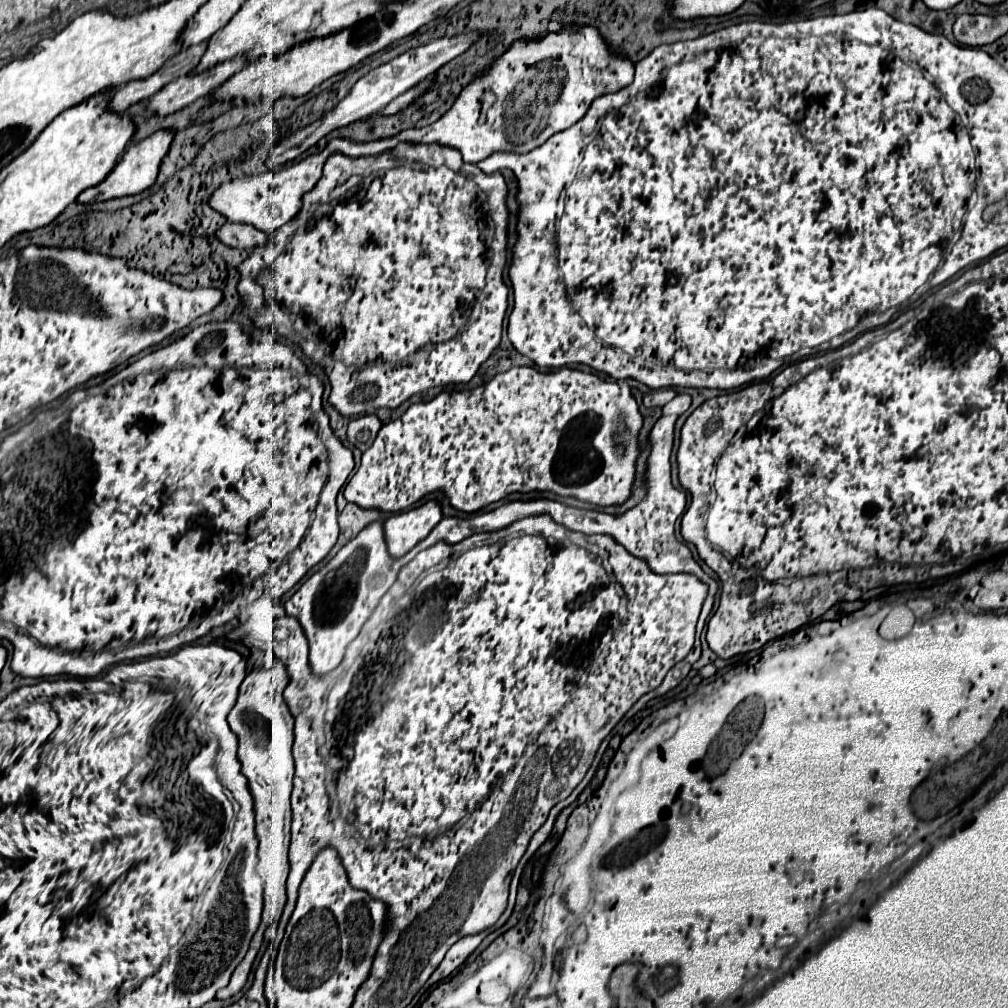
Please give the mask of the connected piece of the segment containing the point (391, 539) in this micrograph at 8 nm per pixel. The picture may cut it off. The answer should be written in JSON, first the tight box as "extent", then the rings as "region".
{"extent":[384,500,442,558],"region":[[[428,500],[422,506],[392,514],[384,522],[390,554],[398,558],[404,556],[410,548],[414,548],[420,540],[424,540],[440,520],[442,508],[436,500]]]}

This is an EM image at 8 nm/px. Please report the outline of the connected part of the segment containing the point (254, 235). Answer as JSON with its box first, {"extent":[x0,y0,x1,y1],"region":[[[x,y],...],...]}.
{"extent":[216,222,266,252],"region":[[[226,222],[218,228],[216,238],[232,248],[242,248],[246,252],[250,252],[254,246],[266,244],[266,234],[250,224],[234,224],[234,222]]]}

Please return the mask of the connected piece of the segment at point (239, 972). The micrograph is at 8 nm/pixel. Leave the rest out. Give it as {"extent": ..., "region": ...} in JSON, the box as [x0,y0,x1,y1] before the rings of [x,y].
{"extent":[218,924,268,998],"region":[[[262,924],[262,926],[258,928],[258,932],[256,932],[254,938],[252,938],[252,944],[250,944],[248,954],[244,956],[244,960],[240,962],[240,966],[234,970],[234,976],[232,976],[230,984],[228,984],[226,988],[218,990],[218,998],[230,998],[230,996],[234,996],[236,992],[240,992],[240,990],[244,988],[244,984],[246,984],[246,980],[248,980],[248,974],[250,974],[250,968],[252,968],[252,962],[254,962],[258,950],[260,950],[260,946],[262,946],[262,936],[264,936],[266,926],[268,926],[268,924]]]}

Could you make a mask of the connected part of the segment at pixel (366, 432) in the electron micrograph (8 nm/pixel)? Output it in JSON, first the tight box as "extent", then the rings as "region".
{"extent":[346,414,382,452],"region":[[[374,414],[360,416],[360,418],[356,418],[356,420],[352,420],[348,424],[348,434],[346,434],[348,442],[354,448],[358,448],[360,452],[366,452],[372,446],[374,438],[376,438],[376,434],[380,430],[380,426],[382,424],[380,424],[380,420]]]}

